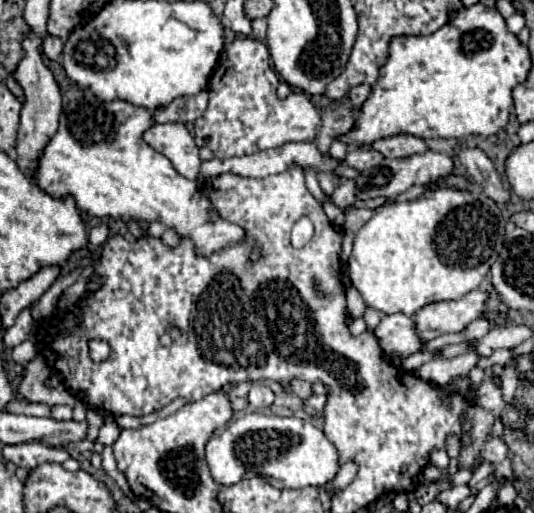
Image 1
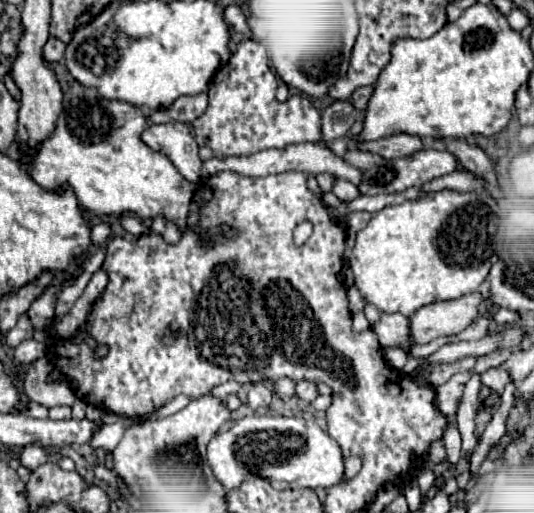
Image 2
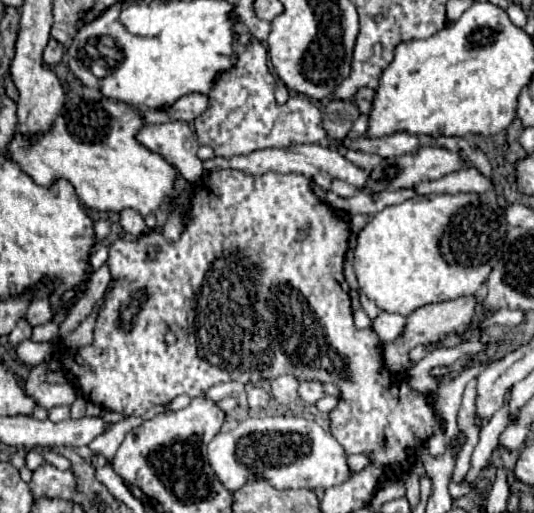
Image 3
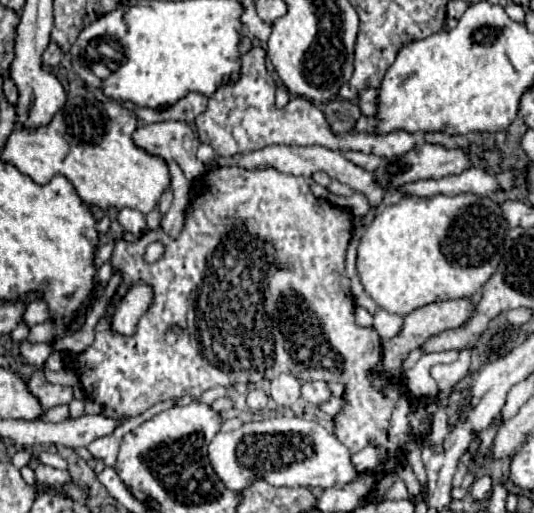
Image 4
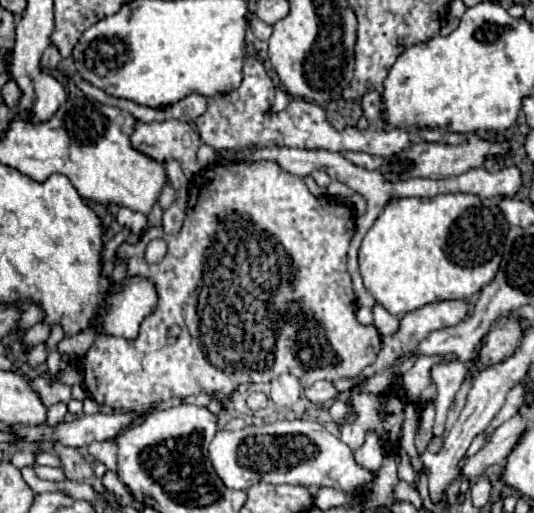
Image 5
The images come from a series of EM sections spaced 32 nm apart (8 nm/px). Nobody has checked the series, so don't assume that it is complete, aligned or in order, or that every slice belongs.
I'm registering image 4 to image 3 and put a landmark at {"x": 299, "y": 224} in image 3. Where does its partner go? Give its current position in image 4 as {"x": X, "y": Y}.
{"x": 299, "y": 224}

